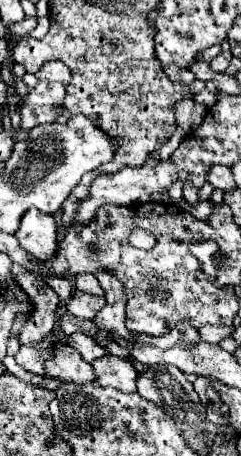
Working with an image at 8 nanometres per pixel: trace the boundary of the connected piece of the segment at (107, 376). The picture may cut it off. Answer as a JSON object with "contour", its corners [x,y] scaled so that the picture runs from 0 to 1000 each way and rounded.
{"contour":[[[436,779],[411,783],[378,796],[386,814],[394,814],[394,840],[411,844],[444,844],[444,849],[485,849],[502,857],[560,857],[560,836],[568,836],[568,814],[552,809],[552,800],[527,787],[502,783],[469,783],[469,779]]]}

